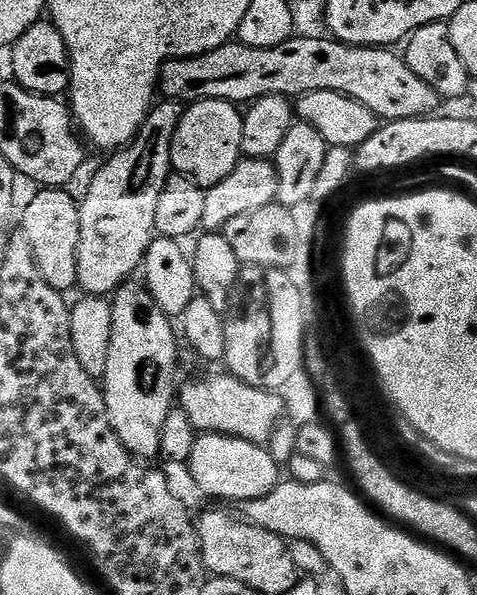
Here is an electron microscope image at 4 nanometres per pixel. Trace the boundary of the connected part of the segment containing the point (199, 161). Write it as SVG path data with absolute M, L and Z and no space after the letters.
M196 101L184 108L177 135L173 135L171 167L176 174L210 187L221 183L237 167L241 160L243 113L235 109L238 108L229 101Z

